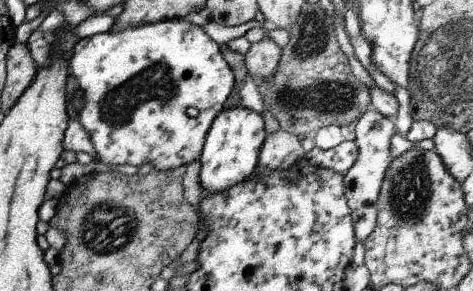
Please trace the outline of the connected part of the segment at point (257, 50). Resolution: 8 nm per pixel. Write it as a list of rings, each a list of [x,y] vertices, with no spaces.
[[[267,35],[253,44],[245,54],[245,65],[254,82],[272,78],[278,70],[282,51]]]

